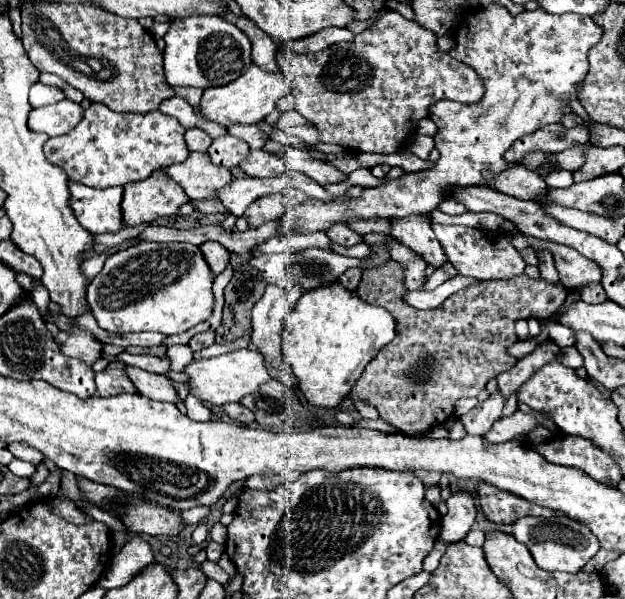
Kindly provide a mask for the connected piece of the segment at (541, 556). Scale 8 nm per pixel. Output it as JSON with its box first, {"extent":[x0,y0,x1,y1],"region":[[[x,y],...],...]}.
{"extent":[512,516,600,574],"region":[[[552,516],[552,518],[520,518],[514,522],[512,534],[528,546],[532,552],[532,558],[540,568],[546,572],[570,572],[576,574],[598,550],[600,544],[596,542],[596,536],[590,530],[584,530],[580,522],[572,522],[572,518],[564,516]]]}

